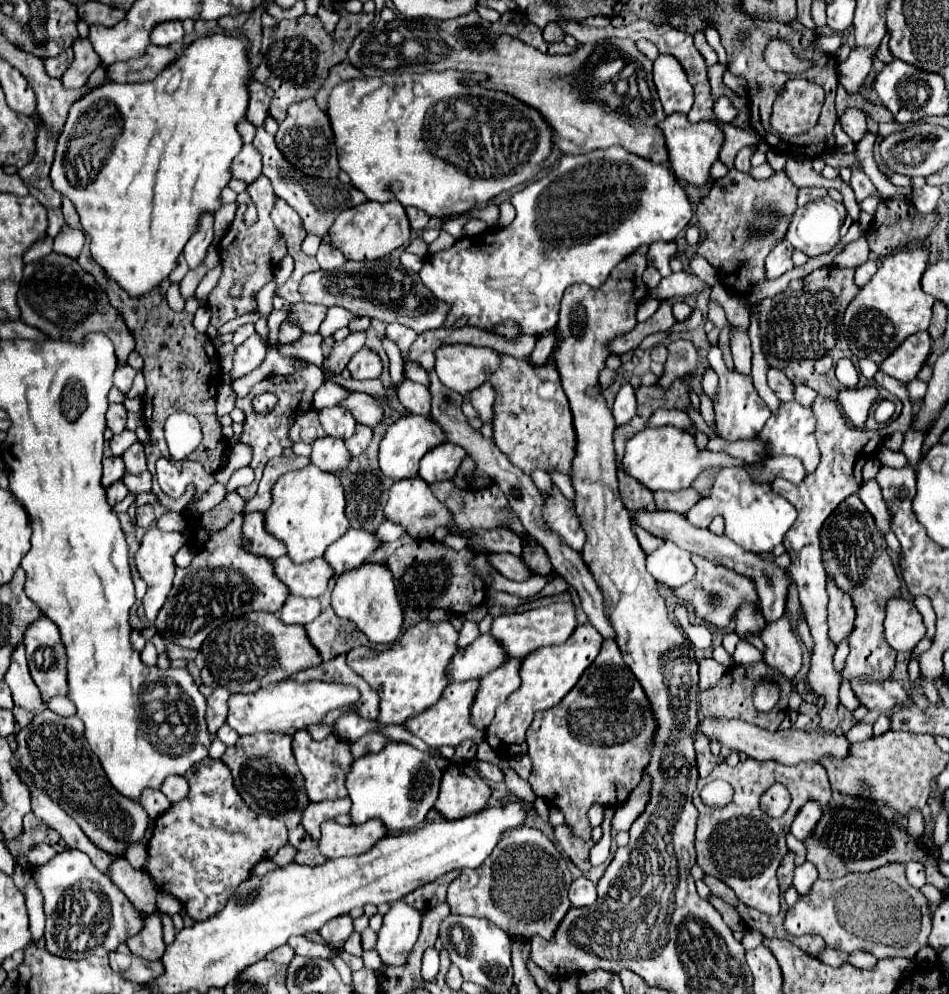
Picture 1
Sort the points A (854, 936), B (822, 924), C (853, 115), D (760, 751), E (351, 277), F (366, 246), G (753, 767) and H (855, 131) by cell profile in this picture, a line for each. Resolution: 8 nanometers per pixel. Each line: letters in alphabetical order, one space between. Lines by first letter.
A B
C H
D
E
F
G

